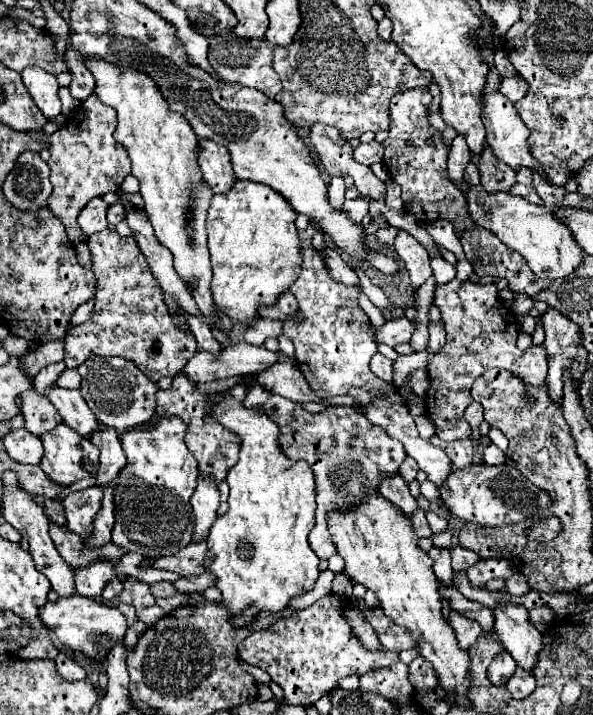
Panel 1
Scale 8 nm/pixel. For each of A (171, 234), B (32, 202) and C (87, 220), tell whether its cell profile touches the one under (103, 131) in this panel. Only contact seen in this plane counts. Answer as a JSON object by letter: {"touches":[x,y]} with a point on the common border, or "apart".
{"A":{"touches":[115,129]},"B":{"touches":[49,181]},"C":{"touches":[80,211]}}

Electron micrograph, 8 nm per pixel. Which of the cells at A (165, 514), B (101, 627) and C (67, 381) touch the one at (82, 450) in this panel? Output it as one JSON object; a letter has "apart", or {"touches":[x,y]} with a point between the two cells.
{"A":"apart","B":"apart","C":"apart"}

